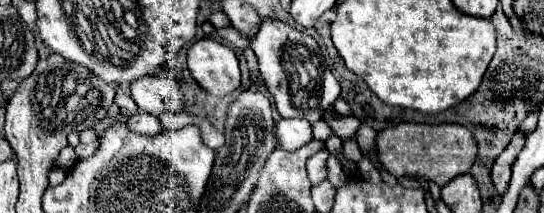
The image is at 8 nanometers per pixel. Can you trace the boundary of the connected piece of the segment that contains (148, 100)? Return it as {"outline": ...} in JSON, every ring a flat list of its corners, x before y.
{"outline":[[159,70,131,82,131,98,141,110,155,116,185,110,185,98,173,80,171,70]]}

